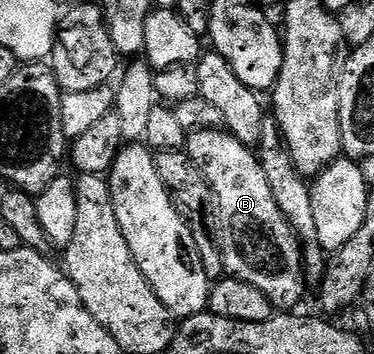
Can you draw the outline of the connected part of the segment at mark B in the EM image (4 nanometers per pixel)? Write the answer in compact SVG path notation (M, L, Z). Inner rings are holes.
M221 128L188 133L187 151L195 166L199 166L207 178L215 197L215 235L217 246L221 249L221 260L225 263L225 272L232 279L255 286L255 290L263 290L274 309L296 309L293 307L304 298L307 289L303 245L283 210L279 210L275 194L271 194L271 185L267 183L267 174L263 174L258 153L250 145L239 142L239 138L235 138L232 132Z

